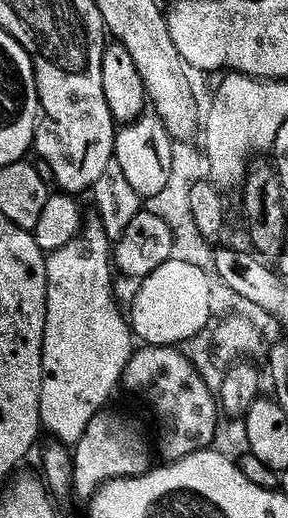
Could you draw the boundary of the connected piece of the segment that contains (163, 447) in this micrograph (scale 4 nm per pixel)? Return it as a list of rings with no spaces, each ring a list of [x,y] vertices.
[[[177,346],[142,347],[130,356],[123,377],[123,388],[142,396],[157,419],[155,448],[159,456],[161,451],[160,459],[165,462],[182,460],[196,452],[206,451],[212,445],[209,443],[217,436],[218,397],[214,389],[212,392],[208,382],[201,377],[201,372],[193,365],[192,358],[184,356],[181,351]]]

